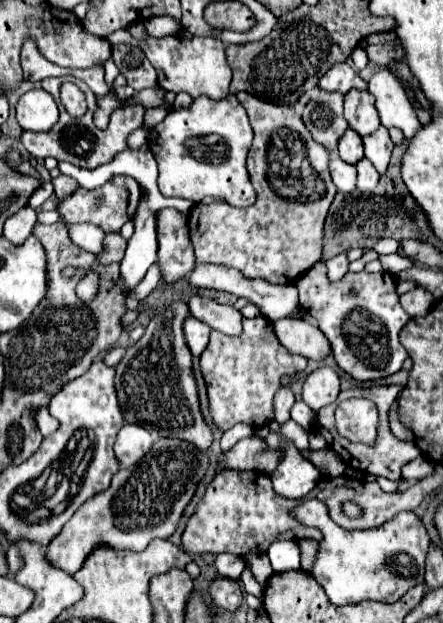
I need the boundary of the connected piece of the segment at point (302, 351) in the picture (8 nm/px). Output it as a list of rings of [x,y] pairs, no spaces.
[[[284,317],[274,323],[276,337],[290,351],[306,359],[324,359],[330,353],[330,343],[324,333],[298,317]]]

